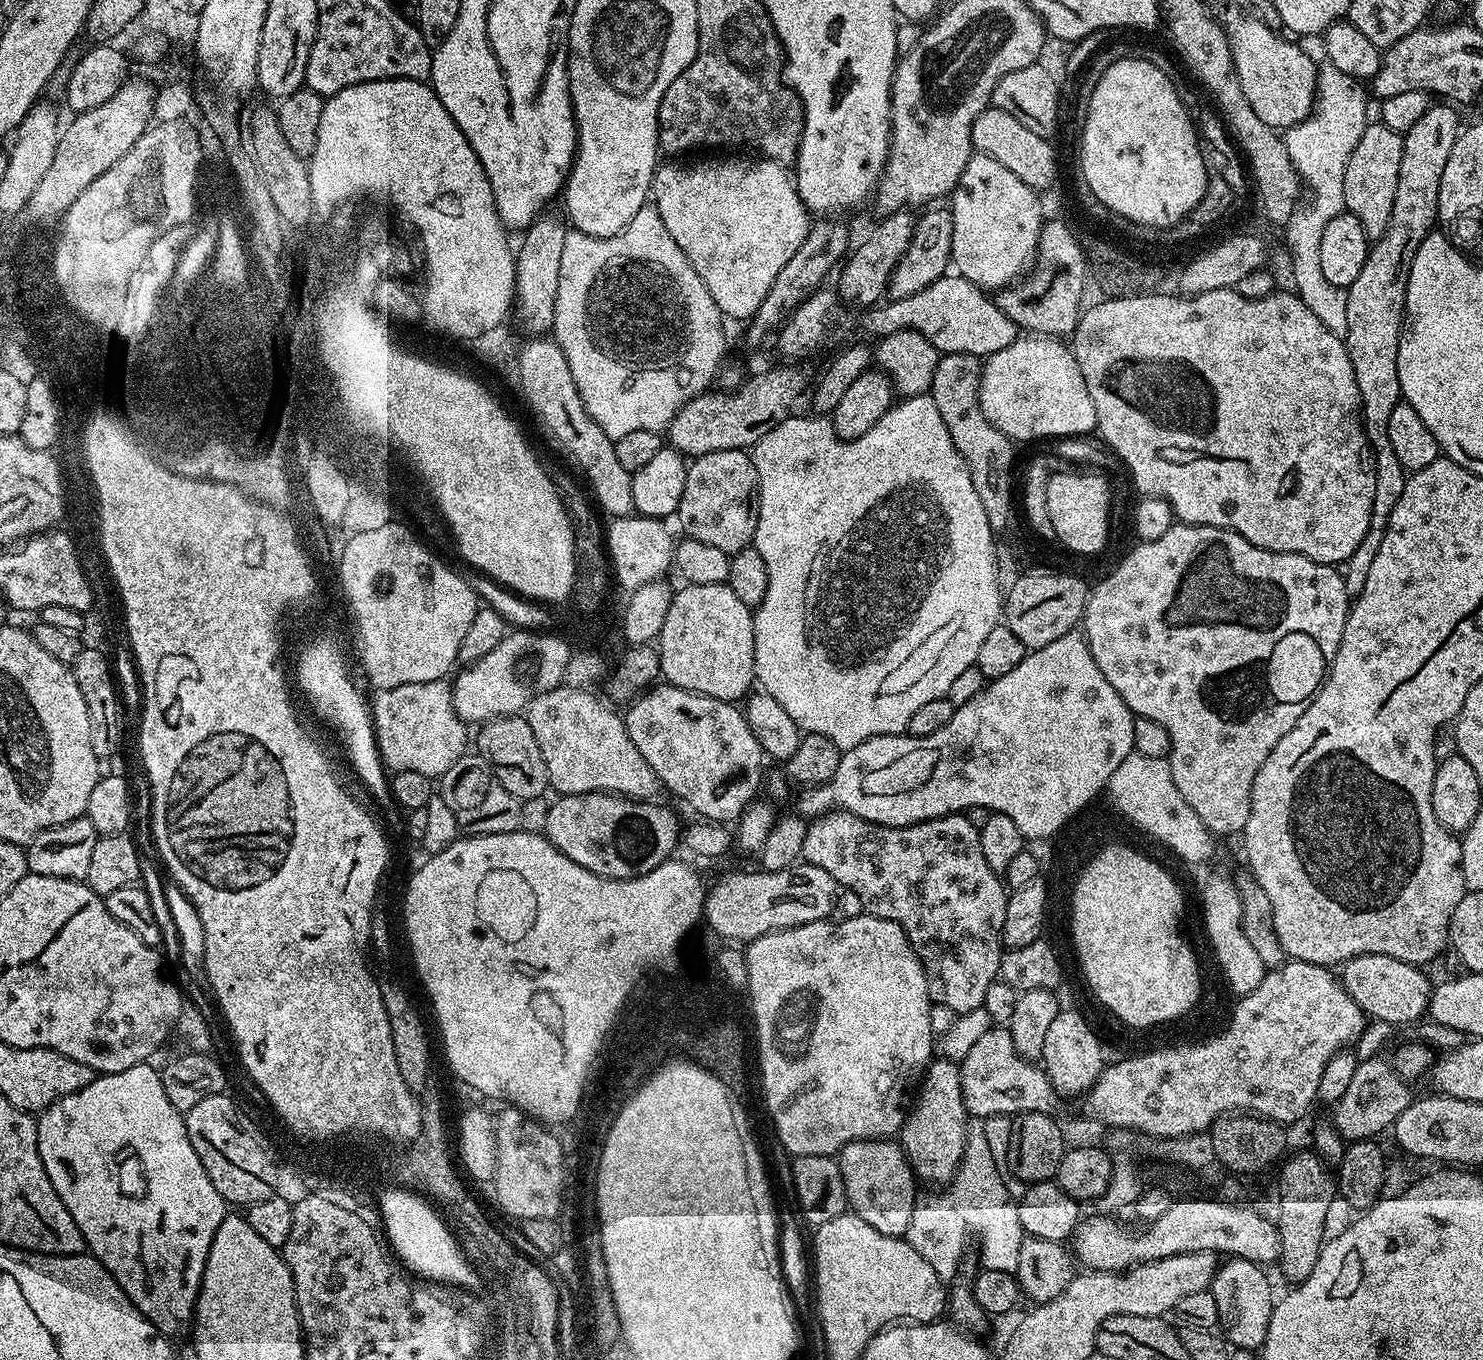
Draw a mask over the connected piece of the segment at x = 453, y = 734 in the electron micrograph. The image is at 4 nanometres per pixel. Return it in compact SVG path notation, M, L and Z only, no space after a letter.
M435 680L434 682L410 682L402 686L394 686L393 688L386 688L375 693L375 698L371 701L371 710L373 718L373 726L376 730L377 746L380 748L380 757L383 760L385 769L392 772L401 772L402 770L414 770L417 774L426 774L433 778L439 778L446 774L446 770L450 770L450 766L454 766L454 762L458 762L460 757L465 755L467 744L470 744L470 736L466 731L466 725L461 720L459 714L454 710L454 702L452 701L452 684L444 680Z

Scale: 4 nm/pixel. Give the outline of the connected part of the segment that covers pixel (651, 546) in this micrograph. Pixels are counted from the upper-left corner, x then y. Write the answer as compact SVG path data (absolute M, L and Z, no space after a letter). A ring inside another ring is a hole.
M654 516L615 517L606 528L606 548L610 553L610 568L620 579L620 584L627 590L635 590L646 586L651 580L659 580L667 568L674 564L674 539L668 533L663 519ZM609 524L612 524L609 526Z

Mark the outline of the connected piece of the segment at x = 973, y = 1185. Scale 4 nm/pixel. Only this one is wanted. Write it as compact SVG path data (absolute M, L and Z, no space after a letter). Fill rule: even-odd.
M972 1122L972 1123L968 1124L968 1133L966 1134L966 1140L964 1142L964 1156L962 1157L962 1159L960 1159L960 1166L959 1166L959 1168L956 1169L954 1175L951 1177L950 1183L947 1185L947 1187L949 1186L949 1188L946 1189L945 1192L938 1193L937 1196L924 1196L924 1197L921 1198L921 1200L920 1200L920 1197L919 1197L919 1199L917 1199L915 1201L915 1203L913 1203L912 1213L910 1214L910 1226L908 1227L908 1230L907 1230L907 1233L906 1233L906 1239L908 1241L908 1244L910 1246L914 1246L914 1250L918 1250L918 1254L922 1254L922 1258L926 1258L926 1262L930 1262L930 1266L934 1266L934 1274L938 1274L938 1278L940 1280L945 1281L945 1282L951 1282L951 1281L955 1280L957 1275L958 1275L958 1265L961 1263L961 1260L962 1260L962 1257L960 1257L960 1247L963 1246L964 1239L967 1238L968 1232L980 1232L980 1252L981 1252L982 1255L984 1255L984 1262L982 1262L984 1268L989 1268L990 1270L1004 1270L1006 1272L1011 1272L1013 1274L1016 1273L1016 1271L1018 1270L1018 1250L1022 1250L1022 1242L1024 1241L1024 1238L1025 1238L1025 1235L1026 1235L1026 1233L1022 1230L1022 1224L1020 1222L1018 1222L1018 1218L1016 1217L1017 1201L1014 1199L1014 1196L1013 1196L1013 1200L1012 1200L1011 1194L1008 1193L1008 1184L1007 1184L1006 1181L1004 1181L1005 1173L1002 1171L1002 1168L1001 1168L1002 1173L1000 1173L1000 1168L999 1168L998 1165L996 1165L996 1152L995 1152L994 1149L992 1149L992 1144L991 1144L990 1141L988 1141L988 1136L987 1136L986 1133L984 1133L984 1128L980 1124L983 1124L983 1123Z

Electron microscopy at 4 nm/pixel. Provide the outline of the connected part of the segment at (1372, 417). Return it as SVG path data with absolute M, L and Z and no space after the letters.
M1436 102L1410 126L1408 132L1403 133L1402 166L1398 166L1398 190L1394 190L1394 210L1390 210L1390 226L1369 247L1366 266L1358 278L1348 289L1346 298L1346 334L1342 337L1348 346L1350 366L1354 366L1354 378L1358 382L1360 395L1360 419L1364 425L1364 433L1368 444L1372 447L1372 460L1376 463L1376 485L1374 486L1374 510L1370 514L1370 530L1366 530L1362 542L1358 542L1358 550L1350 554L1342 568L1344 585L1349 597L1355 598L1366 586L1366 574L1370 574L1370 562L1374 562L1378 554L1378 546L1382 546L1382 534L1388 525L1390 514L1402 498L1402 490L1406 479L1406 470L1402 462L1398 462L1398 454L1394 454L1394 446L1390 446L1388 427L1390 414L1394 406L1402 403L1400 383L1398 382L1398 350L1400 349L1400 334L1404 330L1404 303L1406 302L1406 286L1410 278L1410 266L1414 262L1414 254L1418 254L1418 246L1428 237L1428 233L1437 227L1438 190L1442 186L1442 170L1446 170L1446 158L1450 158L1450 150L1454 146L1457 136L1462 131L1462 123L1456 117L1451 103Z

